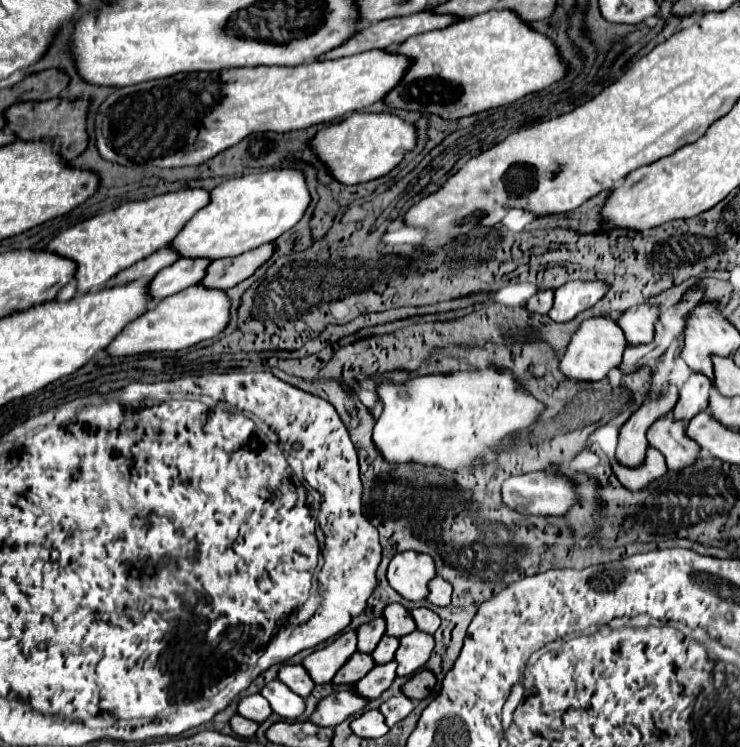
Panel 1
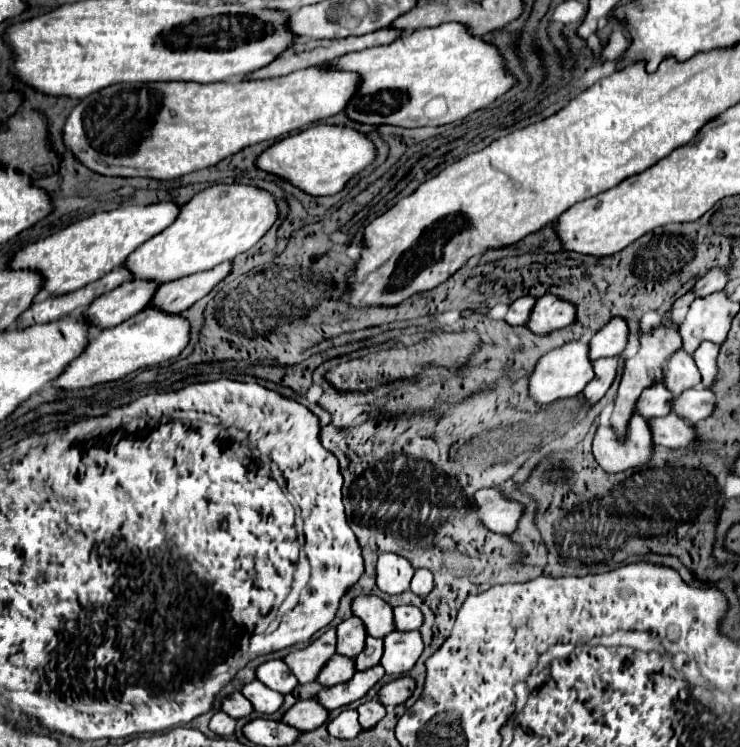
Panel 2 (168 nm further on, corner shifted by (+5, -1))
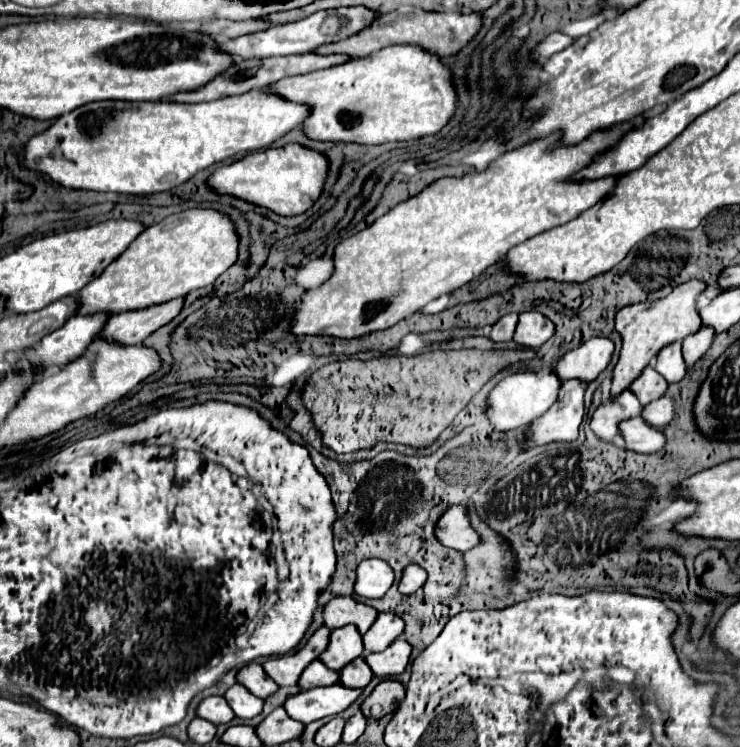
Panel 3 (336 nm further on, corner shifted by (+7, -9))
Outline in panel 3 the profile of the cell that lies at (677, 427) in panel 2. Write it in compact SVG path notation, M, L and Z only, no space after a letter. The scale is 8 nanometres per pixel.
M632 417L620 425L626 447L636 453L656 453L666 447L666 435L646 423L642 417Z

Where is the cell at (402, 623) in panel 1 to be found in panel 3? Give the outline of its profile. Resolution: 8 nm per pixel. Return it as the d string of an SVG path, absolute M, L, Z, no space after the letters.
M336 597L324 609L324 625L330 629L352 623L364 635L374 625L376 619L378 619L378 611L374 607L360 603L352 597Z

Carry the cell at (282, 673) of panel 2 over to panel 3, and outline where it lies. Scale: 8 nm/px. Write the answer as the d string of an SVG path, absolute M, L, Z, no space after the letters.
M248 663L244 665L238 675L236 675L238 683L244 685L250 693L276 693L280 687L276 685L276 681L272 681L266 671L262 669L262 665L258 663Z

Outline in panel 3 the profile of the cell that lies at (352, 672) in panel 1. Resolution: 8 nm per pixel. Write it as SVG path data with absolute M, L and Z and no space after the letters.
M316 659L312 665L308 665L308 669L304 669L298 685L306 691L306 689L314 689L314 687L326 687L326 685L336 685L340 681L340 675L328 667L324 667L324 663L320 659Z

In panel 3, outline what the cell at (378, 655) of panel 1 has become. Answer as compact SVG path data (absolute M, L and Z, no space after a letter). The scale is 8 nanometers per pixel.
M356 657L352 663L346 665L346 669L340 671L340 683L344 687L366 687L372 681L374 673L364 661L364 657Z

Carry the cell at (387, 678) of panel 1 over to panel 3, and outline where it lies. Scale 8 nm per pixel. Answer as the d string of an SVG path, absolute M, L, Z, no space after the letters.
M342 683L332 687L316 687L290 697L284 703L284 709L288 711L290 717L306 725L322 717L342 713L356 701L360 693L362 689L350 689L350 687L344 687Z

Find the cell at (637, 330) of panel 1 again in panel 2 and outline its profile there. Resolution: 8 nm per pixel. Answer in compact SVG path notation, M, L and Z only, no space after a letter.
M614 317L604 325L592 339L590 339L590 359L600 357L616 357L624 351L628 343L628 327L626 321L620 317Z

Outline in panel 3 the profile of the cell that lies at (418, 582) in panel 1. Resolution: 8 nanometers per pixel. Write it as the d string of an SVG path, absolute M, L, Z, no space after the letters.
M366 559L358 565L358 579L356 579L356 595L368 599L380 599L394 583L394 571L386 561L380 559Z

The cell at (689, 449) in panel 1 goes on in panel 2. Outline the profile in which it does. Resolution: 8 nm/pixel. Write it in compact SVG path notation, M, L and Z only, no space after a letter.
M662 383L650 385L650 389L642 391L642 397L638 399L636 409L642 413L644 419L668 415L670 413L670 397L672 397L672 393Z

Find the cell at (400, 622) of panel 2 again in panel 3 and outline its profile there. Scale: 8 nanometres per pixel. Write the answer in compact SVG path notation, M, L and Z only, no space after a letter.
M380 613L376 625L364 635L364 655L386 649L392 641L404 635L404 621L394 613Z

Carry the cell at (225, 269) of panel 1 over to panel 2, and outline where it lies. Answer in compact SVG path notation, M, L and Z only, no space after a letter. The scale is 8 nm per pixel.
M226 261L226 265L218 265L218 269L210 269L210 273L194 273L194 277L162 283L150 299L148 307L162 307L168 309L168 313L182 313L198 299L208 295L210 289L230 273L230 269L232 265Z

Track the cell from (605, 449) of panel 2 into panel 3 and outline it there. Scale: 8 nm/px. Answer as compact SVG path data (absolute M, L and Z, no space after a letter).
M626 389L616 401L608 399L604 405L600 405L590 421L590 429L594 435L602 441L614 443L620 439L620 423L630 419L630 417L640 417L642 415L642 405L636 401L634 393Z

